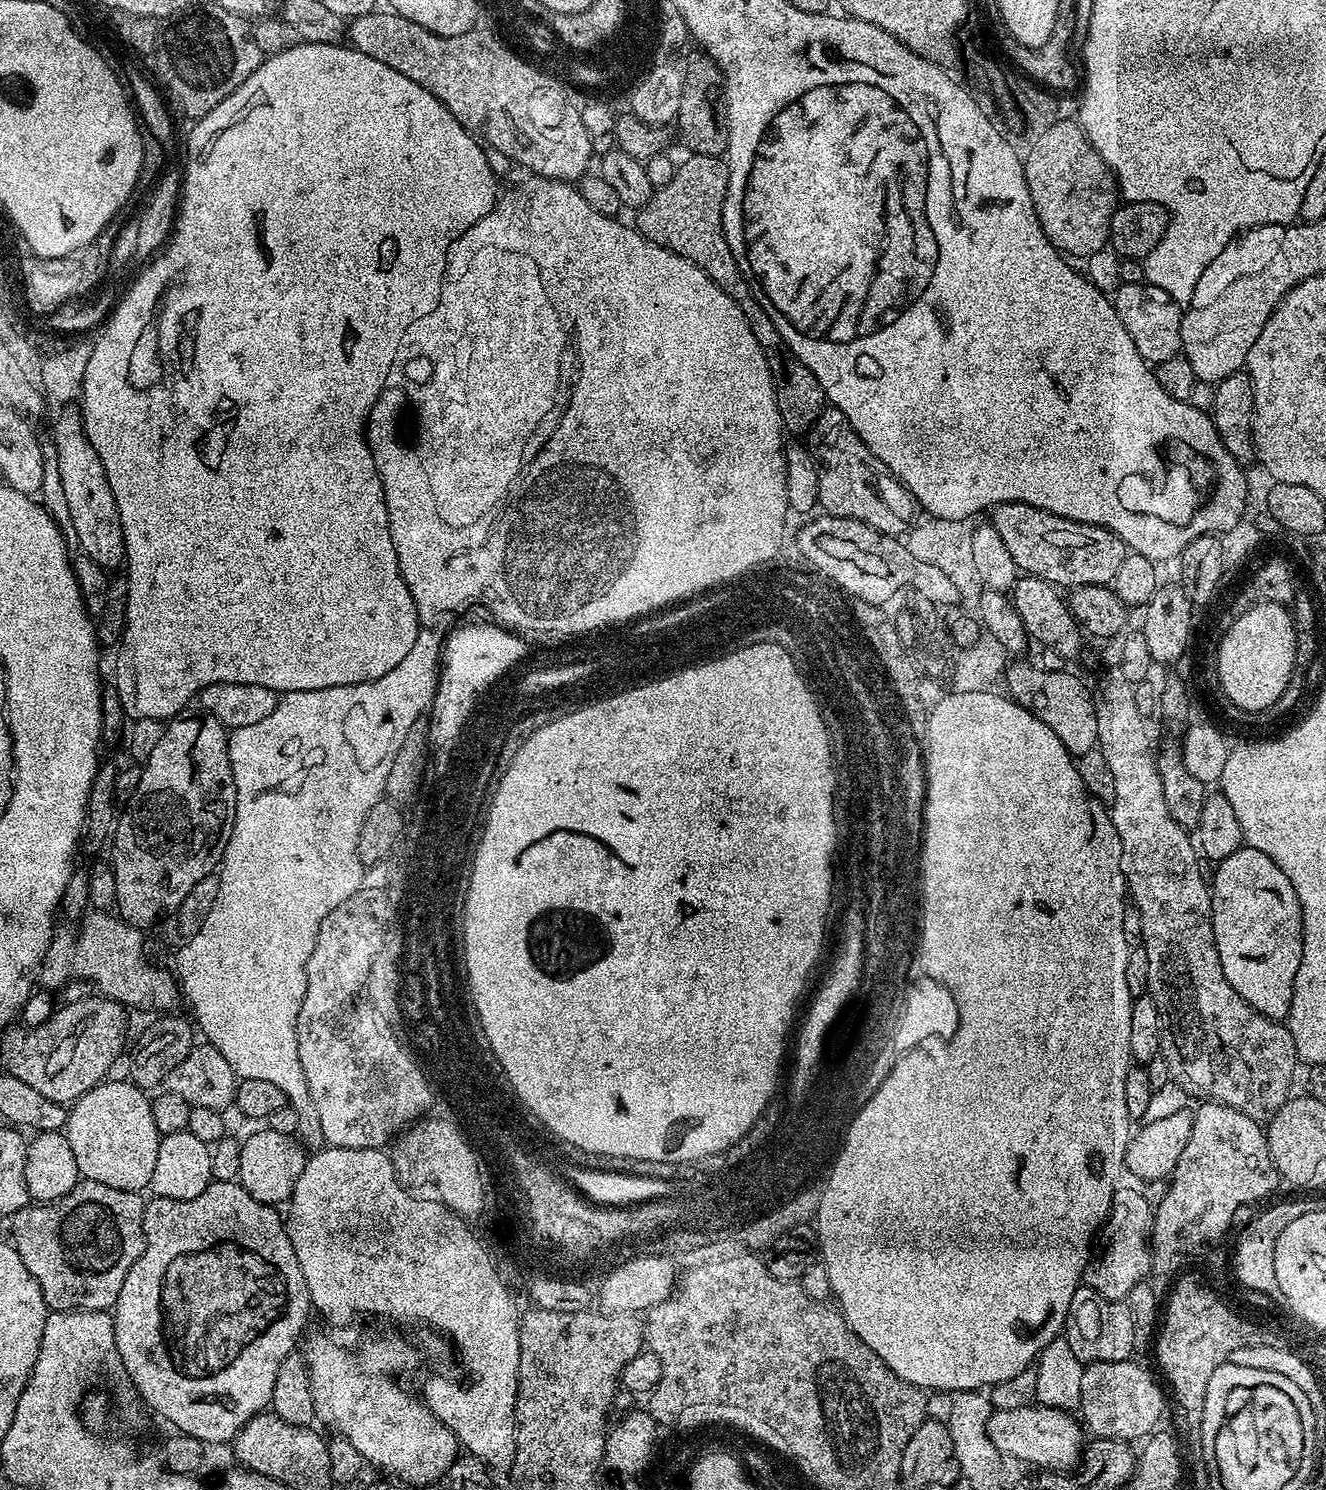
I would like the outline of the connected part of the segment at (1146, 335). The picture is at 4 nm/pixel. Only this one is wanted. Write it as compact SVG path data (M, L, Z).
M1147 281L1120 284L1117 289L1116 294L1112 296L1113 304L1142 358L1155 366L1170 357L1179 355L1183 316L1181 305L1172 300L1166 290Z

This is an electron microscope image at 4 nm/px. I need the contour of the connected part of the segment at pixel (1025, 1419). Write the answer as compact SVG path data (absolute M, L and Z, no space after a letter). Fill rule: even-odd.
M1037 1402L1027 1404L1022 1410L993 1411L988 1419L988 1437L1005 1457L1013 1456L1024 1464L1033 1464L1036 1470L1066 1472L1079 1465L1086 1447L1085 1429L1074 1416L1071 1411L1048 1408Z

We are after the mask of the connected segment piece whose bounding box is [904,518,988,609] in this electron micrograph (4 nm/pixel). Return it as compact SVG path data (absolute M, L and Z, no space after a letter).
M928 518L925 521L920 526L918 524L909 529L904 544L917 559L937 567L950 576L958 589L961 605L975 609L979 605L980 596L988 590L988 582L981 576L972 554L975 551L976 535L979 535L981 523L975 522L974 518L966 520Z

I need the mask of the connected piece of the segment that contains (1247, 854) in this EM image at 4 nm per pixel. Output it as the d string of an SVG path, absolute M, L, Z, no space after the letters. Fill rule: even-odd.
M1241 846L1234 854L1230 854L1230 858L1219 861L1215 865L1216 873L1210 876L1210 891L1212 894L1212 925L1214 926L1214 942L1218 946L1218 958L1222 962L1222 974L1226 974L1226 982L1230 982L1230 986L1234 986L1234 990L1238 990L1238 994L1246 1003L1258 1010L1266 1018L1271 1020L1283 1021L1287 1017L1292 999L1294 998L1294 978L1298 978L1298 966L1302 962L1302 942L1304 941L1304 911L1300 908L1298 902L1298 894L1294 890L1294 886L1290 882L1290 878L1286 878L1286 874L1282 874L1282 870L1270 858L1266 858L1266 854L1262 854L1262 850Z

